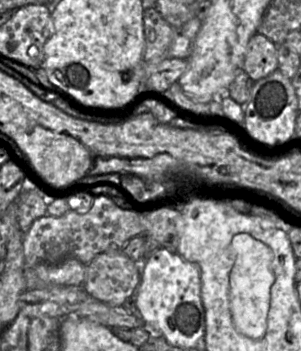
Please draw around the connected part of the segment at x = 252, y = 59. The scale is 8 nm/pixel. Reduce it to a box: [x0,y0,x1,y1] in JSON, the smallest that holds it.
[243,33,278,82]

